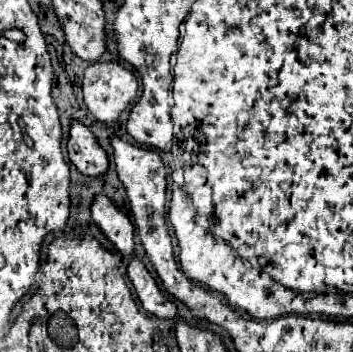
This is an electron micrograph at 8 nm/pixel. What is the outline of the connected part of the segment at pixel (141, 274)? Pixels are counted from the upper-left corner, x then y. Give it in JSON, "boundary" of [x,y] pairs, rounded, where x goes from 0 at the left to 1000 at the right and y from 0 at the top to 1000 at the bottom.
{"boundary":[[[377,733],[371,739],[371,750],[360,761],[360,778],[365,778],[371,801],[377,801],[377,818],[388,830],[388,847],[399,852],[405,875],[422,892],[433,892],[433,898],[445,898],[456,909],[490,909],[501,898],[496,864],[479,858],[456,835],[450,813],[439,807],[439,795],[428,790],[428,778],[416,773],[416,761],[405,756],[405,744],[394,733]]]}

